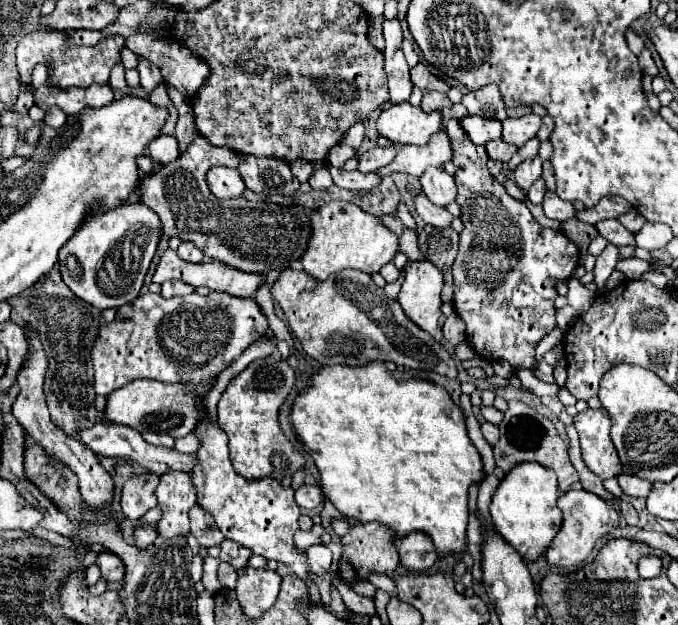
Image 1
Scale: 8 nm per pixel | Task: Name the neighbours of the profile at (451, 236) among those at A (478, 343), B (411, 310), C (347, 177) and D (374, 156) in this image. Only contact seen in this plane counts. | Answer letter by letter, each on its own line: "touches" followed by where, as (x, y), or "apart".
A: touches (451, 268)
B: touches (442, 275)
C: apart
D: apart

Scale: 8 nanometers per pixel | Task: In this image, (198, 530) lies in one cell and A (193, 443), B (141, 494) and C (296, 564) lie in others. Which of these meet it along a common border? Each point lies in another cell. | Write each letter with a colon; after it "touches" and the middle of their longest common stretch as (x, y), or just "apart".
A: apart
B: apart
C: touches (204, 509)

